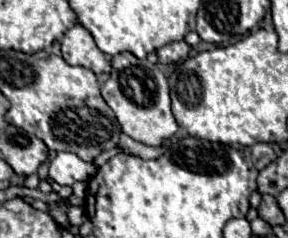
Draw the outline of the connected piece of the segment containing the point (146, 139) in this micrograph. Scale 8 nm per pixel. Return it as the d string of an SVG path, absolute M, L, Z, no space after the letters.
M123 53L111 59L111 77L101 87L101 95L107 105L115 111L117 121L131 139L141 141L145 145L161 145L165 139L177 133L177 123L171 115L171 99L169 99L169 83L163 71L149 63L147 59L137 59L131 53Z

